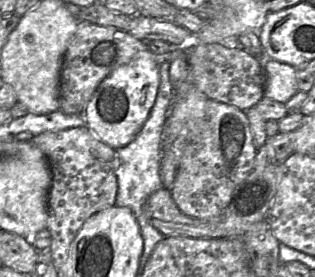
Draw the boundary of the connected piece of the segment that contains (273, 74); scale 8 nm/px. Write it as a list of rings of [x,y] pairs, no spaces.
[[[265,59],[263,70],[265,97],[285,103],[298,91],[294,67],[276,60]]]

